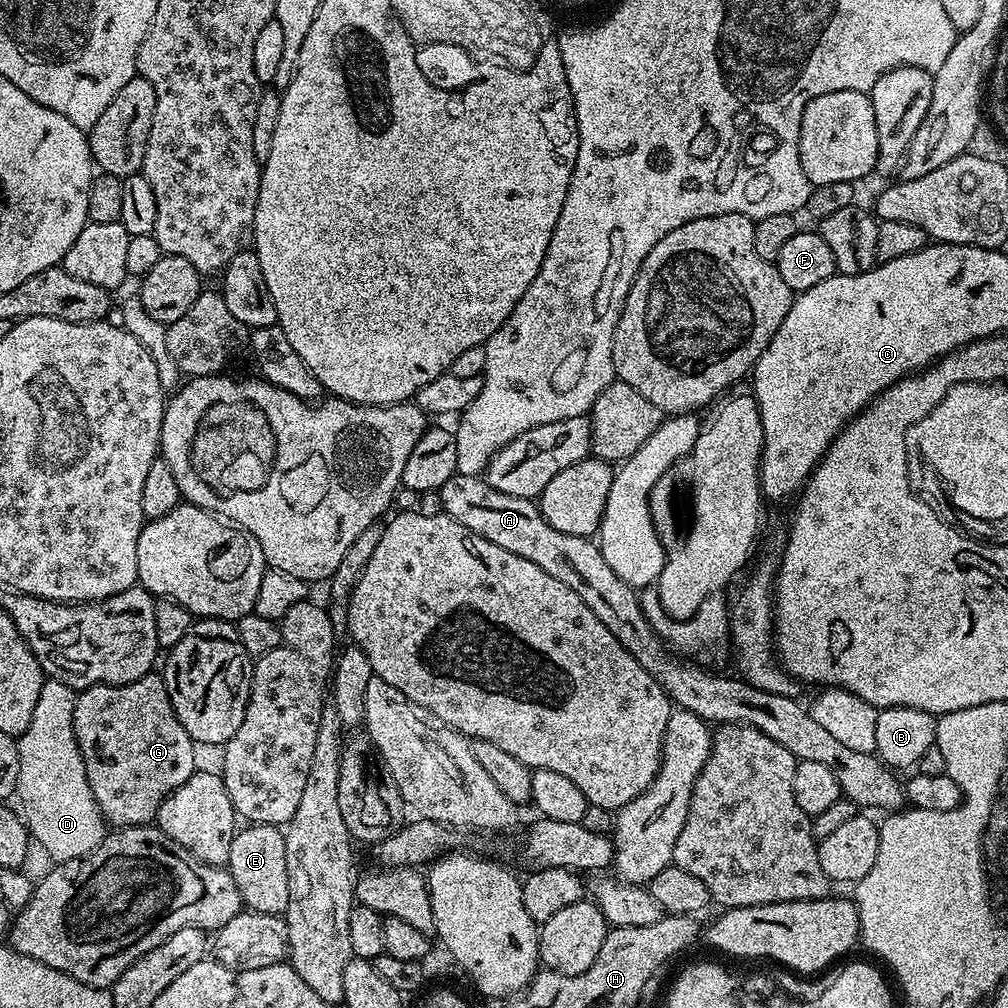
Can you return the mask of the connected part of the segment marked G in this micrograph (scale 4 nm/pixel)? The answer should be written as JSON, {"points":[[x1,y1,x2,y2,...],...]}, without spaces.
{"points":[[149,674,129,684,95,684,94,686,83,689,77,695,76,705,74,706,74,738,78,742,78,750,84,759,86,778,90,782,90,790,98,802,100,813,113,829,138,828,151,825,155,821,164,799,175,788,182,786,182,782,189,780,198,770,198,764,196,764,197,745,190,738,190,734,186,734,182,722,178,722,178,714,174,714,174,706,170,702,170,694,164,685,164,677,160,674]]}

